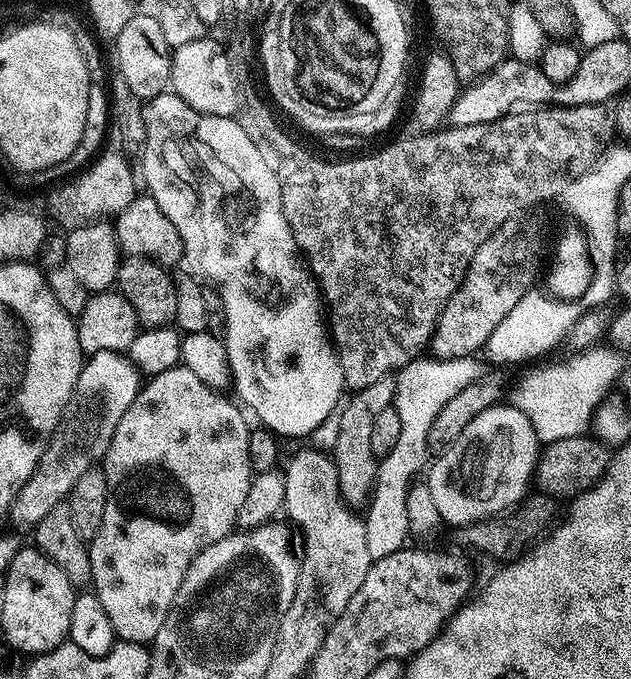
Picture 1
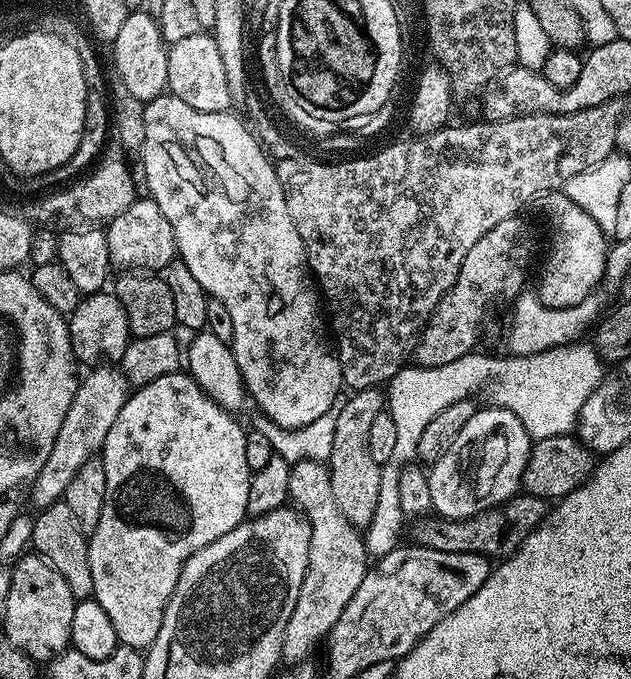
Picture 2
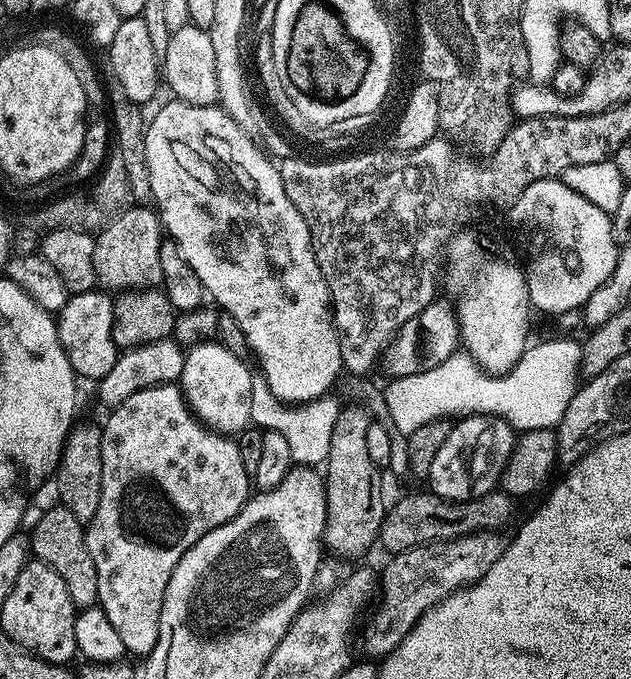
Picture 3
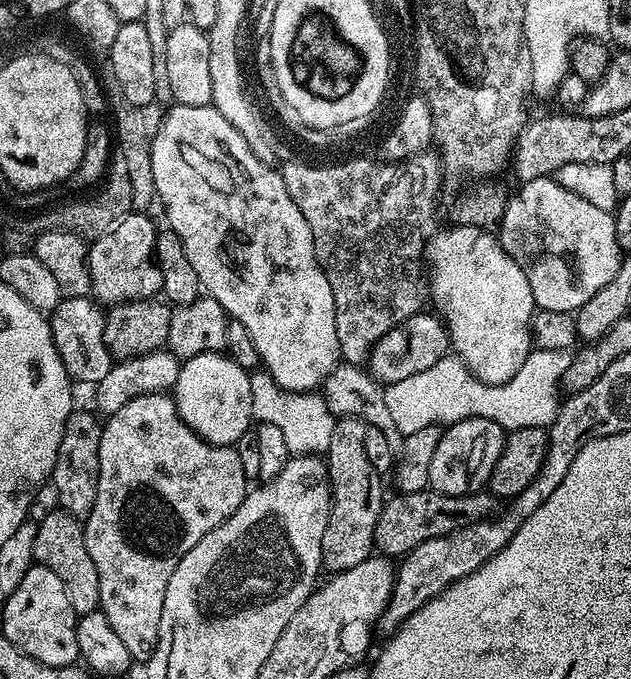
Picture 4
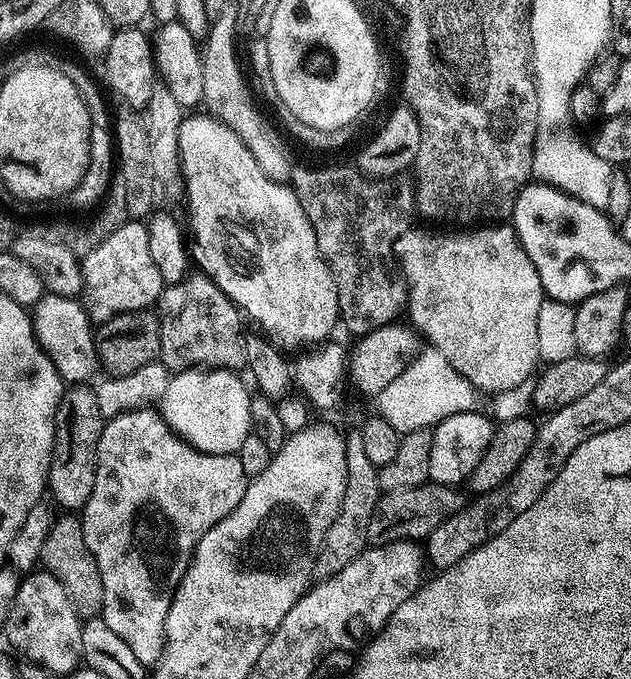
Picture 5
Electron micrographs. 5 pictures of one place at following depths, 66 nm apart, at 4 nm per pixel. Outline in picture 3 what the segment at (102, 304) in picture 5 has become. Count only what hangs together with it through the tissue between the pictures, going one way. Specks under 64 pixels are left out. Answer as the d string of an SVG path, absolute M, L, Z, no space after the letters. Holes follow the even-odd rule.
M148 206L127 208L117 220L110 222L110 226L103 228L96 236L94 268L97 281L108 290L157 287L164 279L161 243L162 225L159 215Z

